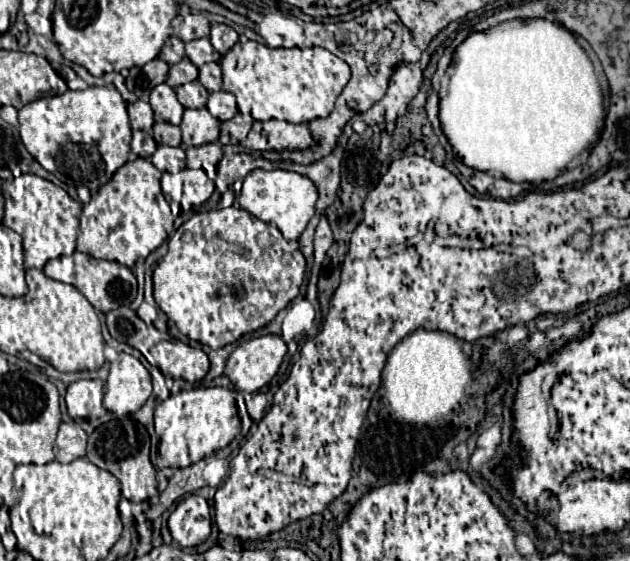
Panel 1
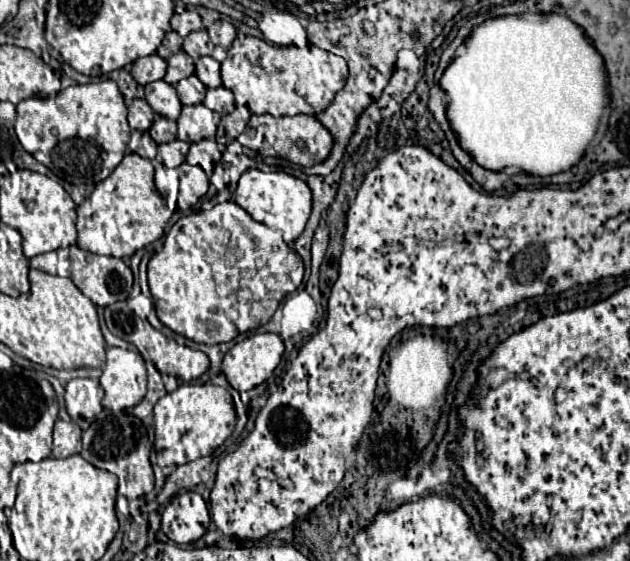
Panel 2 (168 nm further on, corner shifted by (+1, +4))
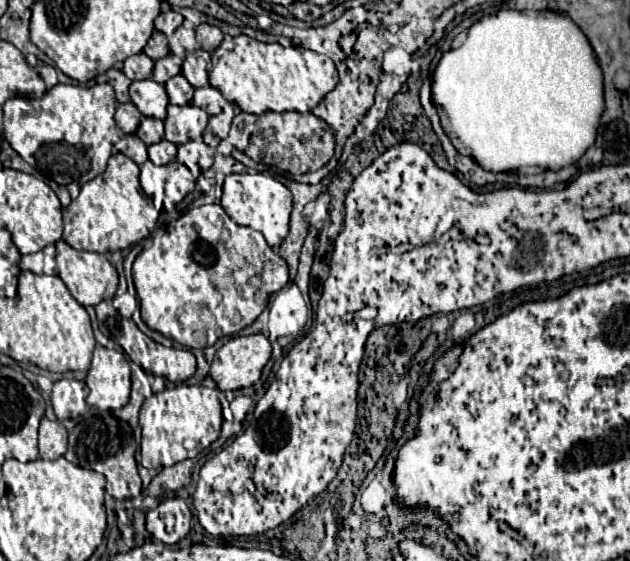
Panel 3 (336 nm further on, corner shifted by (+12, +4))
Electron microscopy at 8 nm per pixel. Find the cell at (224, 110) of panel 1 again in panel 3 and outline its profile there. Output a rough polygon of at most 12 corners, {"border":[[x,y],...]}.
{"border":[[212,86],[196,88],[193,105],[220,114],[226,102]]}

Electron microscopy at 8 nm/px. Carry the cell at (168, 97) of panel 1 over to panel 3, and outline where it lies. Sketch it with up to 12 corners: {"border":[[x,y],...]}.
{"border":[[154,80],[130,84],[130,100],[152,118],[166,118],[168,94]]}

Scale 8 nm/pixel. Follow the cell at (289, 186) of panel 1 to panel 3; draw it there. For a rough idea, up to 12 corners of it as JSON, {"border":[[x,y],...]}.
{"border":[[230,174],[220,206],[274,248],[288,234],[290,190],[268,174]]}

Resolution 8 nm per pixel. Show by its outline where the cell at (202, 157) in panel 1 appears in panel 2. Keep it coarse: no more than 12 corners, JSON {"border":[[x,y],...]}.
{"border":[[215,140],[190,144],[186,162],[208,177],[222,159]]}

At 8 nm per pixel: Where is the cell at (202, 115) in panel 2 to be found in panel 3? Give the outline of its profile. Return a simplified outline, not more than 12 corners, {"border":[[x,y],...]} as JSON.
{"border":[[192,104],[168,106],[164,138],[202,140],[208,114]]}

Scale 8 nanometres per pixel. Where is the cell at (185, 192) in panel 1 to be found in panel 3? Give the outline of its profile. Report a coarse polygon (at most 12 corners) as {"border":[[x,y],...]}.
{"border":[[178,162],[140,168],[144,193],[160,225],[177,219],[177,205],[196,186]]}

